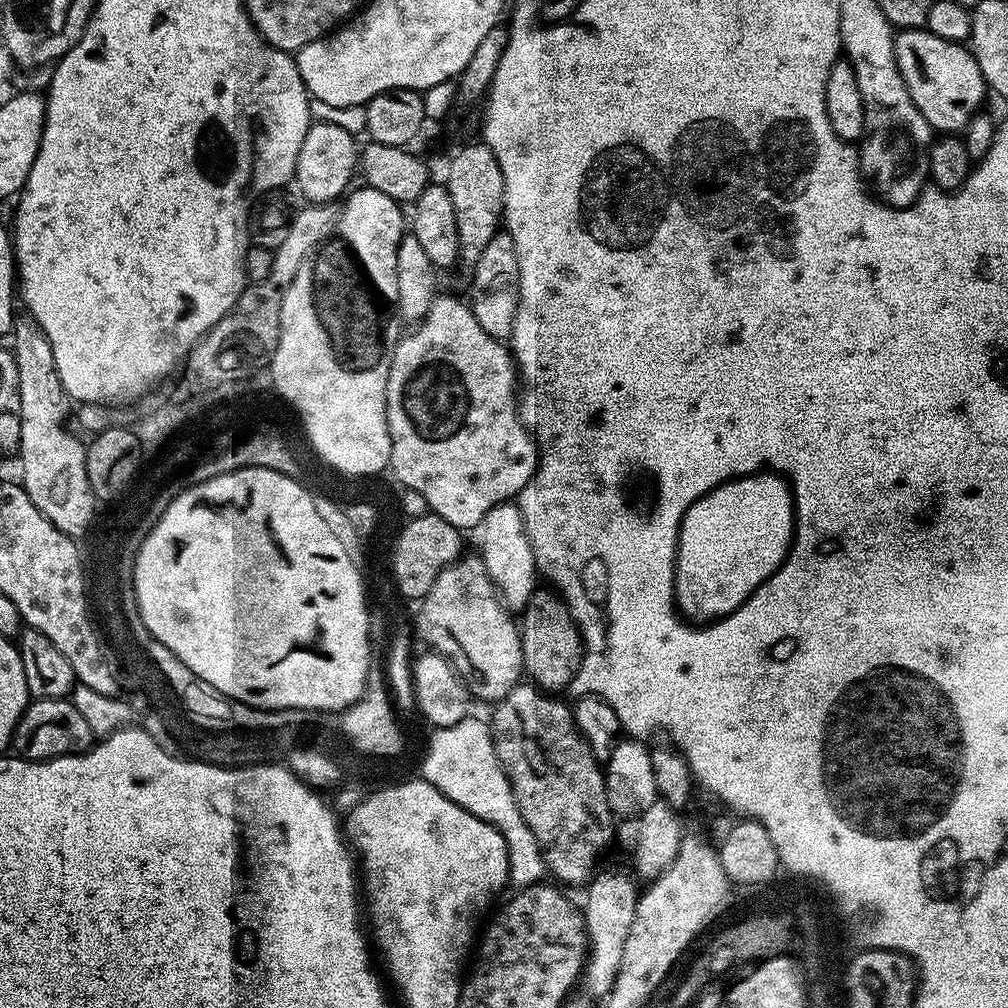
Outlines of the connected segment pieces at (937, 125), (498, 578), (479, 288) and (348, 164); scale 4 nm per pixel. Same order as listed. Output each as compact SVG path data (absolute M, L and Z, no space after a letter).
M927 27L906 28L895 33L894 54L902 82L922 110L922 118L940 134L960 134L981 111L986 85L980 67L963 43L938 38Z
M509 502L494 506L481 522L478 535L481 548L478 555L484 561L486 574L496 588L500 603L512 614L523 613L532 595L538 591L538 573L534 550L524 529L519 503Z
M498 230L490 243L482 250L478 262L471 265L472 289L467 299L474 318L478 318L478 326L486 330L496 340L507 341L514 330L514 318L518 314L520 301L520 275L518 274L518 250L514 246L514 238L506 230Z
M314 122L309 126L306 138L302 138L302 150L298 150L294 184L300 187L309 205L336 202L349 191L348 183L358 172L357 137L342 130L342 126L330 126Z

